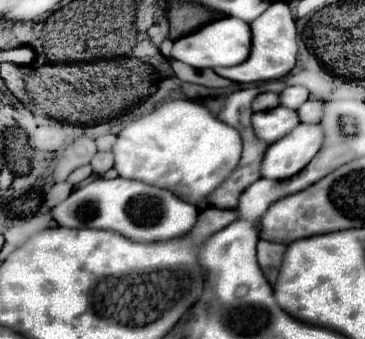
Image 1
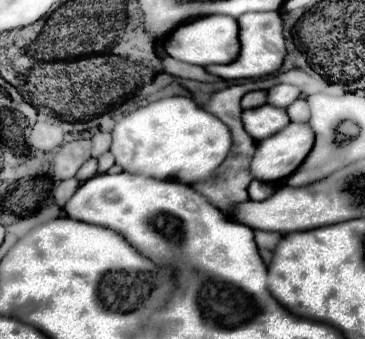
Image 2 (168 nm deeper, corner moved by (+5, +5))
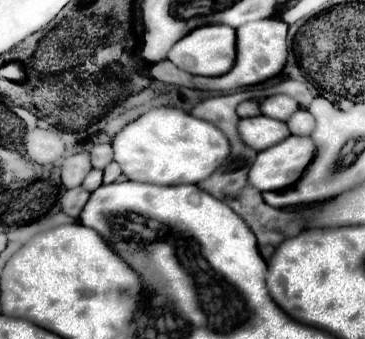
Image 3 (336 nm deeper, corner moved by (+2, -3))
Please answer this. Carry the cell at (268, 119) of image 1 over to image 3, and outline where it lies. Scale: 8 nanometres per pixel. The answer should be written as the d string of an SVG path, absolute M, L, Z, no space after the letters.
M261 114L255 118L239 120L239 134L247 146L261 152L263 148L269 148L271 144L285 140L291 132L285 122Z

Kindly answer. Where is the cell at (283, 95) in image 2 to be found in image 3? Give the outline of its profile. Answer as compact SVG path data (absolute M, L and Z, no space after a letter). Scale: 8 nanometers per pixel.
M277 94L277 96L269 96L261 102L261 114L271 116L275 120L289 120L291 114L299 110L299 104L295 98L285 96L285 94Z

